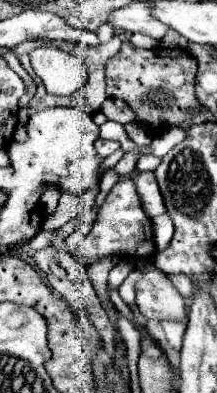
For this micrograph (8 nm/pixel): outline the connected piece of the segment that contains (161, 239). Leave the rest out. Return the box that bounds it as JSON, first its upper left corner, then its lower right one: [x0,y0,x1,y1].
[153,214,173,250]

